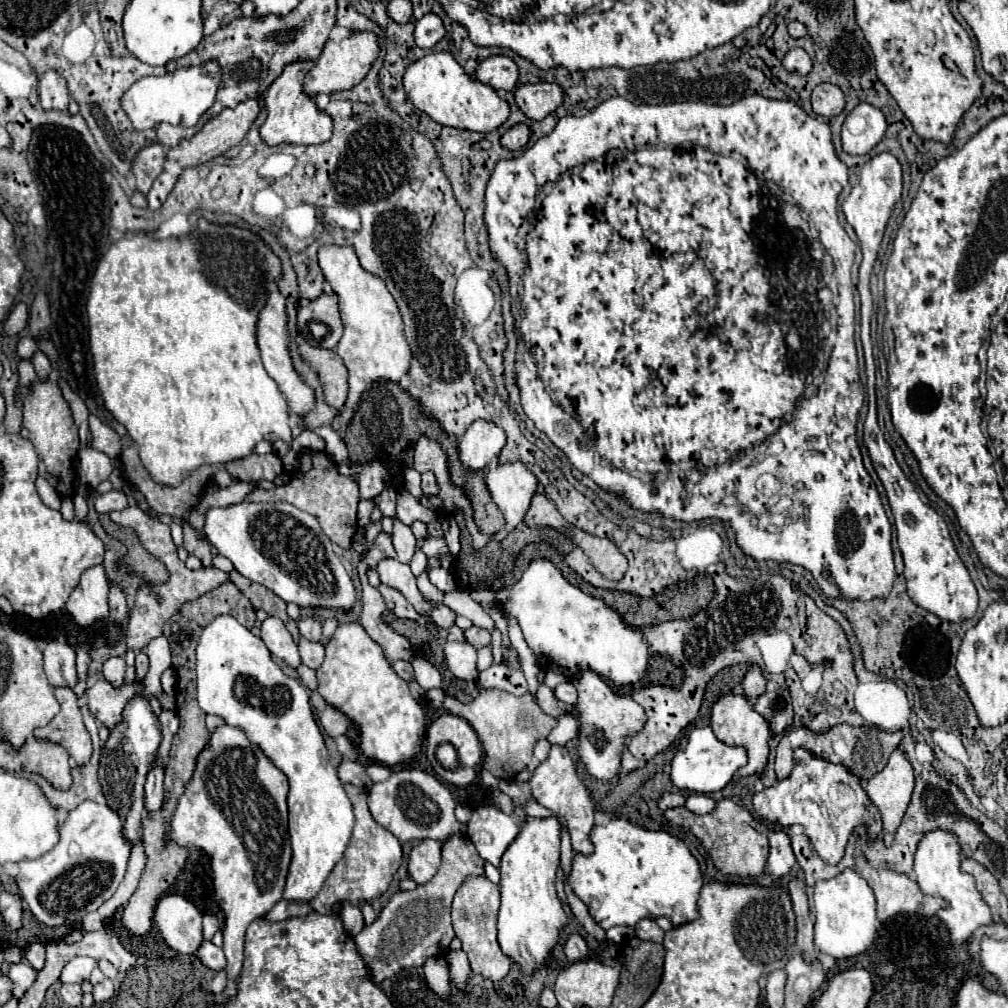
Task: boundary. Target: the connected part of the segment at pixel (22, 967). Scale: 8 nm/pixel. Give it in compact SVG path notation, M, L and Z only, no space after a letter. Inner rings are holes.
M25 962L11 964L11 968L9 968L9 978L11 978L13 984L15 984L13 994L15 994L17 998L21 998L21 996L25 994L25 990L33 986L33 982L37 980L37 974L39 974L39 970L35 970L31 964L25 964Z

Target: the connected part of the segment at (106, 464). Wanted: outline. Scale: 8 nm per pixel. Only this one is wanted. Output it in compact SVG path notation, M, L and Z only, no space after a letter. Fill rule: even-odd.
M83 448L77 452L77 474L85 484L97 488L103 480L109 478L111 470L113 464L107 454L93 448Z

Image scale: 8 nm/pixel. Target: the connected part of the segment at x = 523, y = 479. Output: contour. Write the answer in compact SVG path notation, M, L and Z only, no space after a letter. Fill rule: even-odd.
M509 462L485 472L485 482L507 520L505 532L511 532L519 522L523 522L525 512L529 510L531 498L537 490L535 474L531 474L523 462Z

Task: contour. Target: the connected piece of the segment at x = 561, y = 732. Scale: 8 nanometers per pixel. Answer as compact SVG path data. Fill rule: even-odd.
M565 714L563 718L567 718L567 730L565 728L561 728L561 724L547 736L547 740L551 742L551 744L565 744L565 742L569 742L569 740L573 740L575 736L577 736L577 720L575 720L575 716L573 714Z

